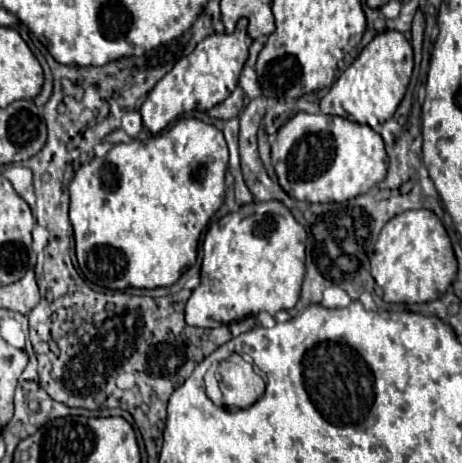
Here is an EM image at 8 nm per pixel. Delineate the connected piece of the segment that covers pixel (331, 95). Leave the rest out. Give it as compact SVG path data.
M386 30L360 52L360 56L340 74L330 92L320 100L320 110L332 116L346 116L348 120L368 124L380 132L382 124L390 120L404 98L414 70L414 54L410 42L402 32Z

